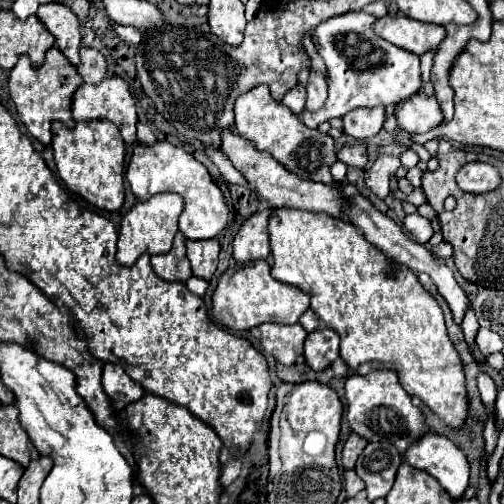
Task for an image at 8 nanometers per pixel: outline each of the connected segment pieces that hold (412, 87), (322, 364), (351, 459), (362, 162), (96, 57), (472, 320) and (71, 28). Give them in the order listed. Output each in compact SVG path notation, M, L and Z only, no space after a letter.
M349 12L349 14L329 18L317 26L317 30L313 34L313 42L315 42L319 54L323 56L327 72L329 72L329 98L327 98L323 110L313 112L313 114L309 110L301 112L303 124L307 128L317 128L321 122L343 116L345 112L349 112L353 108L375 108L375 106L399 104L421 90L423 82L421 82L421 70L419 70L419 56L409 54L407 50L397 50L397 46L379 38L371 30L373 22L375 22L375 16L369 16L365 12Z
M317 328L307 334L305 338L305 352L307 364L313 370L327 368L333 360L339 358L339 336L331 328Z
M351 432L351 436L347 438L347 442L345 442L345 446L343 446L343 466L345 466L345 468L353 468L357 456L363 452L365 446L367 446L367 440L361 438L359 434Z
M365 144L343 146L343 148L337 152L337 158L339 158L341 162L345 162L347 166L365 168L365 166L367 166L367 148L365 148Z
M81 48L81 64L77 66L77 70L87 84L97 84L107 72L107 62L99 50Z
M469 306L469 310L465 312L465 318L463 318L463 322L461 322L461 328L463 328L463 332L465 332L465 340L467 340L467 344L469 344L469 348L473 346L473 338L475 338L475 334L477 334L477 330L479 330L479 324L477 324L477 318L475 318L475 310Z
M59 2L41 4L37 10L39 20L45 24L45 28L55 36L57 48L67 56L67 60L79 62L79 46L81 46L81 34L79 34L79 20L77 16Z

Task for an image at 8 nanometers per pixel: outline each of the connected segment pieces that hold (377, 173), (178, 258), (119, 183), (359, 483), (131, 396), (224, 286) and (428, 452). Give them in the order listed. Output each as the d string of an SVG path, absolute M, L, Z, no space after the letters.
M381 156L371 168L365 170L367 186L379 196L385 198L389 194L389 178L401 166L400 159L395 156Z
M175 234L173 248L161 256L151 256L151 266L159 278L167 282L185 282L191 278L191 264L185 254L185 236Z
M109 120L97 122L77 122L73 130L61 122L53 122L53 142L57 174L64 185L83 196L87 202L101 210L119 210L125 198L123 188L123 166L125 166L125 142L117 126Z
M345 470L345 492L347 496L355 496L357 492L361 492L365 486L363 486L363 480L355 474L355 470Z
M109 362L103 366L103 378L101 378L103 390L105 394L115 400L115 402L123 402L123 404L131 404L137 398L143 396L143 388L133 382L125 370L121 370L121 366Z
M265 260L253 264L237 264L221 274L213 292L213 318L231 330L249 330L263 322L295 324L299 316L309 308L309 294L295 286L281 284L271 278L271 268Z
M435 432L423 434L405 450L403 460L409 466L425 470L433 478L437 478L453 498L459 498L467 490L469 484L467 458L445 436L439 436Z

